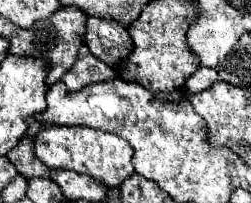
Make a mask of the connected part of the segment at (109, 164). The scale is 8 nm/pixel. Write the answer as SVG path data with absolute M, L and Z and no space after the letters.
M47 126L39 132L35 138L35 156L47 166L47 168L63 168L73 170L77 174L87 174L93 180L101 182L103 186L121 186L123 180L127 180L133 170L133 150L131 146L109 132L99 132L83 126Z

